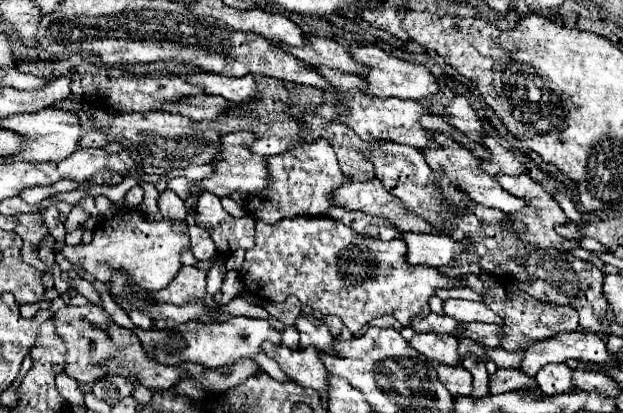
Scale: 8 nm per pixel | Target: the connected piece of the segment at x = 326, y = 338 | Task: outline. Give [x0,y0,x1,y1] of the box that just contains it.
[294,315,334,353]

